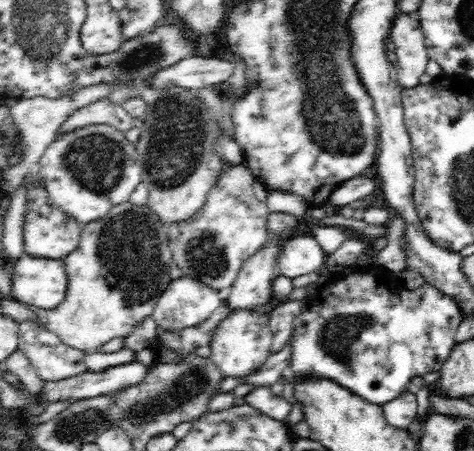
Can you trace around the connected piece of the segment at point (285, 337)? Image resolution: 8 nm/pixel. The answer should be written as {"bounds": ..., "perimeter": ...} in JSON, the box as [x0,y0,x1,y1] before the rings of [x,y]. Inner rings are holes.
{"bounds":[268,300,309,354],"perimeter":[[[282,300],[268,309],[268,324],[272,333],[271,354],[276,354],[286,346],[291,337],[292,321],[296,314],[309,305],[308,300]]]}

